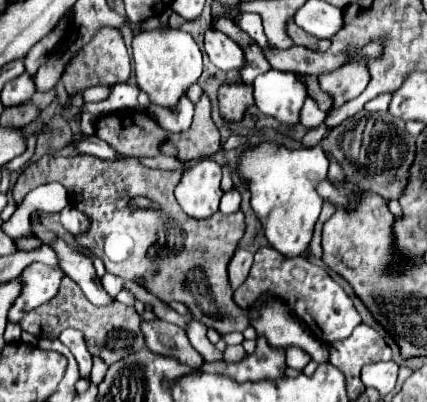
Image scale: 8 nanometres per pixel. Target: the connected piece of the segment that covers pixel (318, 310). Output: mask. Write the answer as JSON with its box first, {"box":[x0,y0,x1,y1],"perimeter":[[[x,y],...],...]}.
{"box":[233,245,361,343],"perimeter":[[[269,245],[257,249],[251,273],[245,279],[245,283],[239,289],[235,289],[233,301],[239,307],[247,309],[263,293],[275,293],[275,297],[279,297],[323,343],[347,339],[353,333],[353,329],[361,323],[361,317],[353,307],[353,301],[339,287],[339,283],[335,283],[329,277],[327,269],[311,263],[307,257],[283,257],[283,253],[275,253],[275,249]]]}

